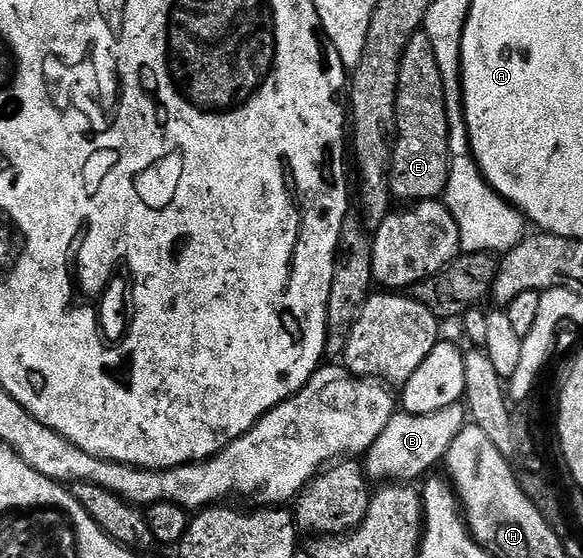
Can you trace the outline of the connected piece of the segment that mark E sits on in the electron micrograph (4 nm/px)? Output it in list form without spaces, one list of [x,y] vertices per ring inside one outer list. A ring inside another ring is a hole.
[[[425,34],[414,35],[405,49],[395,108],[399,111],[399,122],[391,152],[391,194],[403,205],[438,200],[446,192],[451,168],[449,121],[437,53]]]

